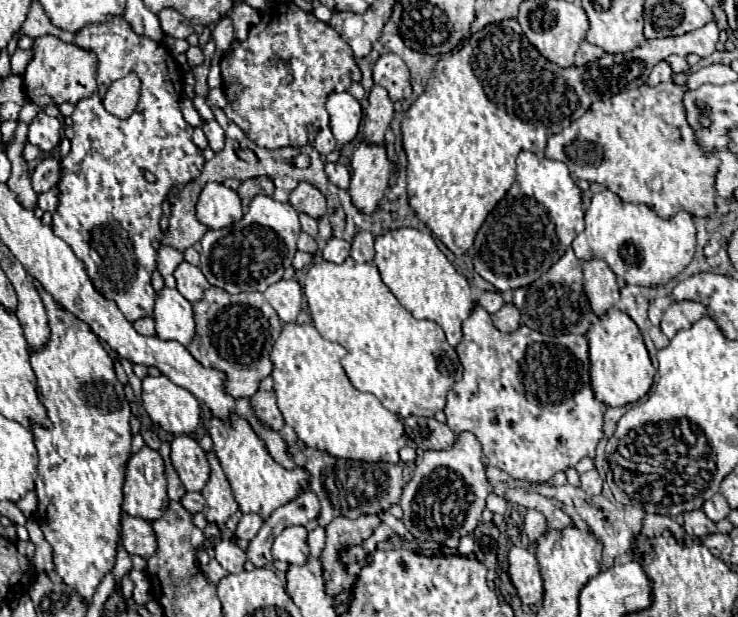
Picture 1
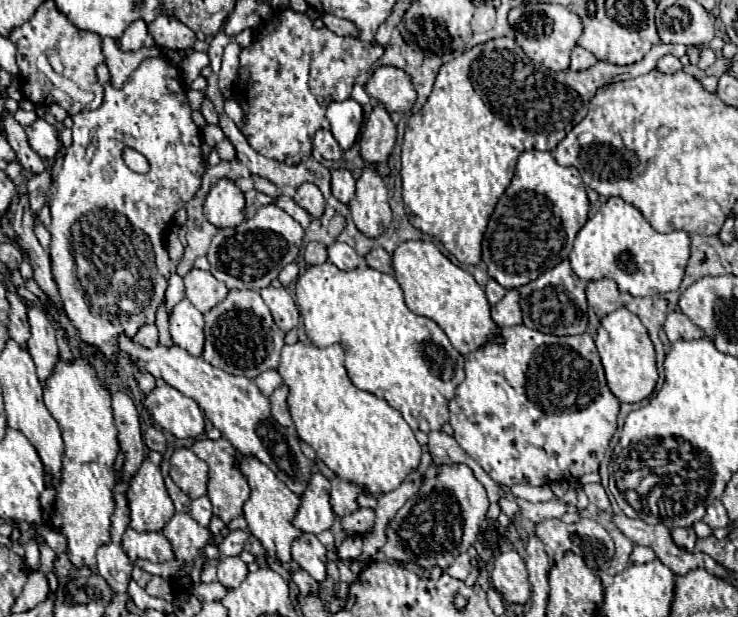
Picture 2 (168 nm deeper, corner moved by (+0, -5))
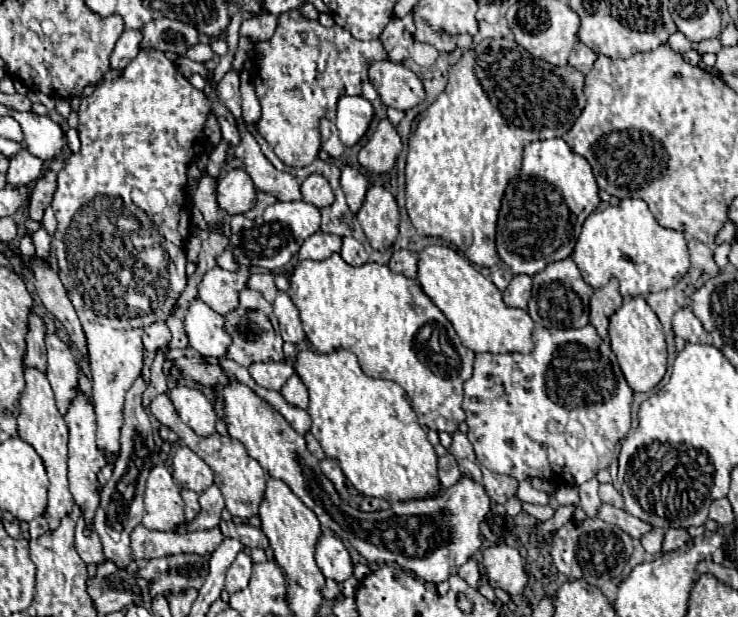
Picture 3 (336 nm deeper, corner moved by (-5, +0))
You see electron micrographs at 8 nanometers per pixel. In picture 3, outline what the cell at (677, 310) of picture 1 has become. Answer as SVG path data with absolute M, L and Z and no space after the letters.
M689 307L675 313L673 331L677 337L683 337L689 343L711 343L709 333L703 329L701 321L695 317L695 313Z

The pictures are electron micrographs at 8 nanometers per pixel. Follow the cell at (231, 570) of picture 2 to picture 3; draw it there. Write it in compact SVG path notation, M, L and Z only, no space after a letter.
M239 553L235 557L235 561L231 563L231 567L227 569L227 577L225 577L225 591L227 593L235 593L247 587L249 577L251 577L251 557L247 553Z

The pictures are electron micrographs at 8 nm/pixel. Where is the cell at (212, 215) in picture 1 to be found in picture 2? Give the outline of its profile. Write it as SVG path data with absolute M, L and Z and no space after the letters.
M220 180L206 196L204 216L216 228L234 228L244 222L244 194L232 180Z

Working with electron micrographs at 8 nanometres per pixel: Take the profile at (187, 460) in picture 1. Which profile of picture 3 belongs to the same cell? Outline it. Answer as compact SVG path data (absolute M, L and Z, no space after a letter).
M187 445L175 449L171 459L171 469L173 469L173 479L177 481L179 487L191 489L195 493L203 493L213 485L213 471Z

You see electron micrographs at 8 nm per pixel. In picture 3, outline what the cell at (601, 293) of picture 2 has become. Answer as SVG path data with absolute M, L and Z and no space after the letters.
M611 279L605 287L595 289L591 303L589 303L589 323L597 329L601 339L607 343L607 327L609 327L609 317L621 307L621 293L619 293L619 283L617 279Z

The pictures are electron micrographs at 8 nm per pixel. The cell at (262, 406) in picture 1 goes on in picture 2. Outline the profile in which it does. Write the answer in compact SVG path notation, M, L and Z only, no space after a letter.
M280 386L276 388L276 392L270 396L270 406L272 406L272 418L276 418L284 428L288 428L292 424L290 414L288 414L288 404L286 404L286 394L288 388Z

